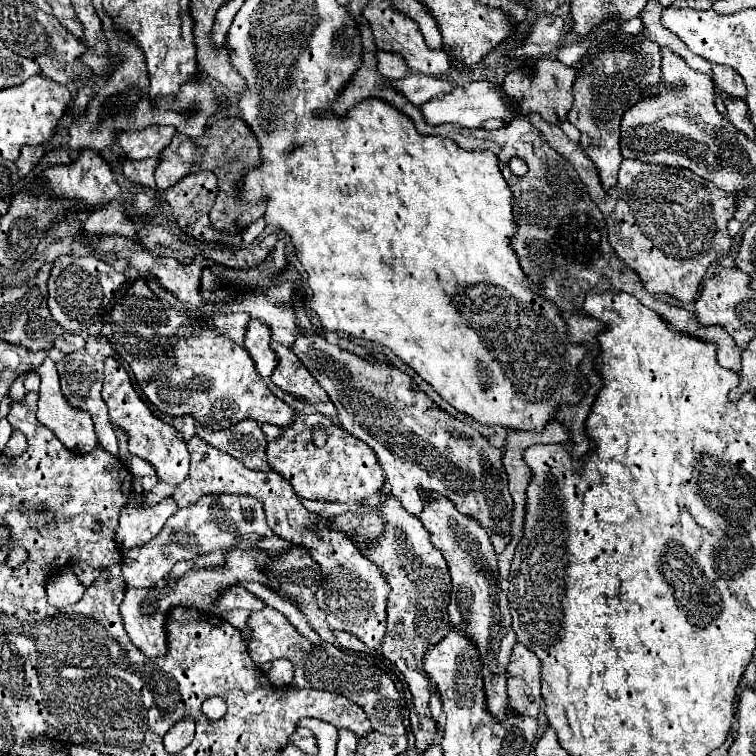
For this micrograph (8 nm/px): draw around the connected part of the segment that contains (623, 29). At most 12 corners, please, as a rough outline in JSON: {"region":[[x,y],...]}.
{"region":[[640,17],[620,23],[622,37],[640,35],[642,19]]}

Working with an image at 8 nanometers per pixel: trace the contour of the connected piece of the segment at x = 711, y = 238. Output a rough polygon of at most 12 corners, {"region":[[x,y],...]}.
{"region":[[528,117],[578,171],[644,289],[693,302],[730,251],[736,199],[688,169],[594,163]]}

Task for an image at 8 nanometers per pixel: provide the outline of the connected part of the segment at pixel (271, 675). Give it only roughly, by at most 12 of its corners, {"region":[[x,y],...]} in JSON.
{"region":[[276,659],[266,677],[272,685],[290,685],[294,667]]}

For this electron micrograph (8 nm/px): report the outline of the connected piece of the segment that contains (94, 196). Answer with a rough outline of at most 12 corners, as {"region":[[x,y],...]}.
{"region":[[82,151],[44,173],[68,199],[96,205],[122,197],[108,163]]}

